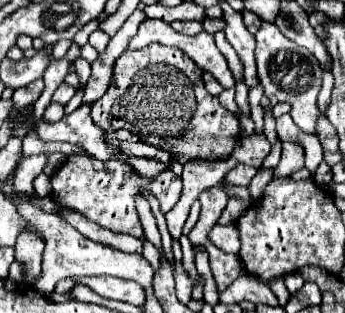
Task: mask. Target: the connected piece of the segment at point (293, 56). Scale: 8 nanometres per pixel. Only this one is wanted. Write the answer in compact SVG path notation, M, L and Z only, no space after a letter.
M263 23L255 39L257 39L257 47L255 47L257 73L259 73L259 81L263 85L265 95L269 99L277 97L279 103L281 101L289 103L291 117L297 123L297 127L305 133L315 133L315 123L319 117L317 95L321 89L321 75L323 75L319 61L305 47L291 43L273 23Z

